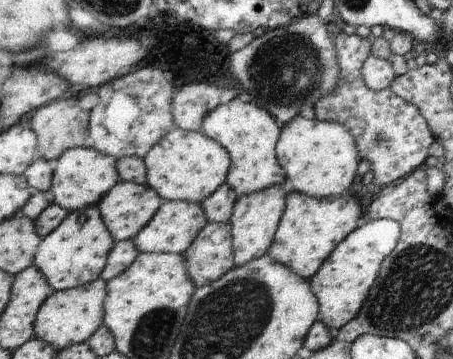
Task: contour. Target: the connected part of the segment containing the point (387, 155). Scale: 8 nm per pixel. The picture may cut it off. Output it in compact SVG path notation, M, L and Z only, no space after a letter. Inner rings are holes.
M341 32L334 37L334 43L338 48L340 77L334 93L328 93L318 101L313 116L340 123L352 133L362 159L369 163L376 185L390 185L422 168L430 157L430 147L437 141L425 116L415 104L398 97L391 88L374 91L366 85L362 68L372 55L372 42L356 34Z

